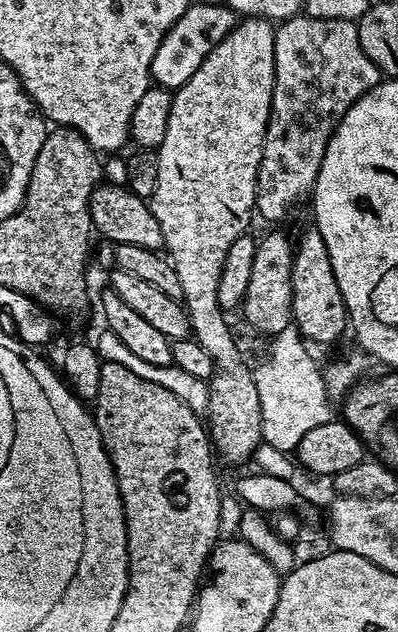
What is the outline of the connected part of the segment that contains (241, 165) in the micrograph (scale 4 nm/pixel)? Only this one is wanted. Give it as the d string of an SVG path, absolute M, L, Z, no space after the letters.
M248 17L242 18L240 22L238 22L237 26L231 29L231 33L227 33L227 37L223 37L223 41L219 41L219 45L215 45L215 49L211 49L211 53L207 53L207 57L203 61L203 65L199 65L199 69L195 69L195 73L191 76L191 78L188 79L184 85L176 88L175 94L173 96L173 104L171 105L171 117L167 121L167 137L163 137L163 145L157 148L155 152L157 156L157 164L159 165L159 177L161 178L160 181L155 185L155 193L153 194L151 200L151 206L153 212L155 213L155 221L159 221L159 229L163 229L163 241L165 242L164 250L167 252L168 258L173 264L175 273L179 273L179 285L183 285L183 306L185 308L185 311L189 314L189 326L191 328L192 338L197 340L198 345L200 345L203 350L205 350L207 353L211 353L211 357L213 358L213 376L207 381L209 385L209 410L207 412L207 430L211 436L211 442L215 448L216 454L220 456L220 458L222 455L223 458L230 459L230 461L233 463L241 463L244 461L244 459L252 460L257 448L260 447L263 442L263 391L259 386L258 376L256 379L256 377L253 376L251 372L249 372L249 367L247 364L245 364L245 359L243 356L241 356L240 349L237 348L237 339L235 336L233 336L233 331L231 328L229 328L228 321L225 320L226 312L219 305L219 277L221 276L223 269L225 268L225 258L227 257L227 253L231 249L231 245L235 245L235 241L239 241L239 237L246 234L246 232L250 230L249 222L251 222L252 219L255 219L255 208L257 206L257 174L259 173L259 165L261 164L261 158L263 157L265 134L267 133L267 129L269 128L269 121L273 114L273 90L275 89L276 76L274 24L267 19L251 19Z

